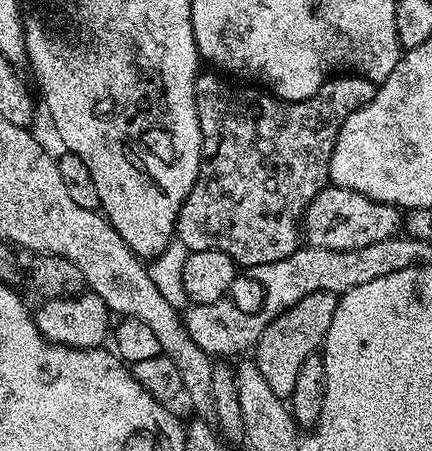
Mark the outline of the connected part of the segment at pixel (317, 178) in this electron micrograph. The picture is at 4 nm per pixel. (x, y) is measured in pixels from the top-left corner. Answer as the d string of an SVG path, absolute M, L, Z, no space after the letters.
M354 72L346 75L348 78L332 76L323 83L323 87L311 98L304 102L287 102L284 98L277 98L270 92L263 92L259 102L247 102L243 94L235 94L235 90L223 78L215 74L200 73L195 79L195 103L197 104L197 116L202 130L203 159L199 161L199 175L189 192L189 196L181 204L181 212L175 221L175 238L185 244L188 251L192 250L220 250L228 254L240 267L250 268L261 264L273 264L273 260L281 260L289 256L301 246L301 219L306 212L307 206L313 200L313 196L324 186L328 185L329 175L327 165L331 159L331 153L336 144L341 124L354 110L361 108L369 100L373 100L377 86Z

